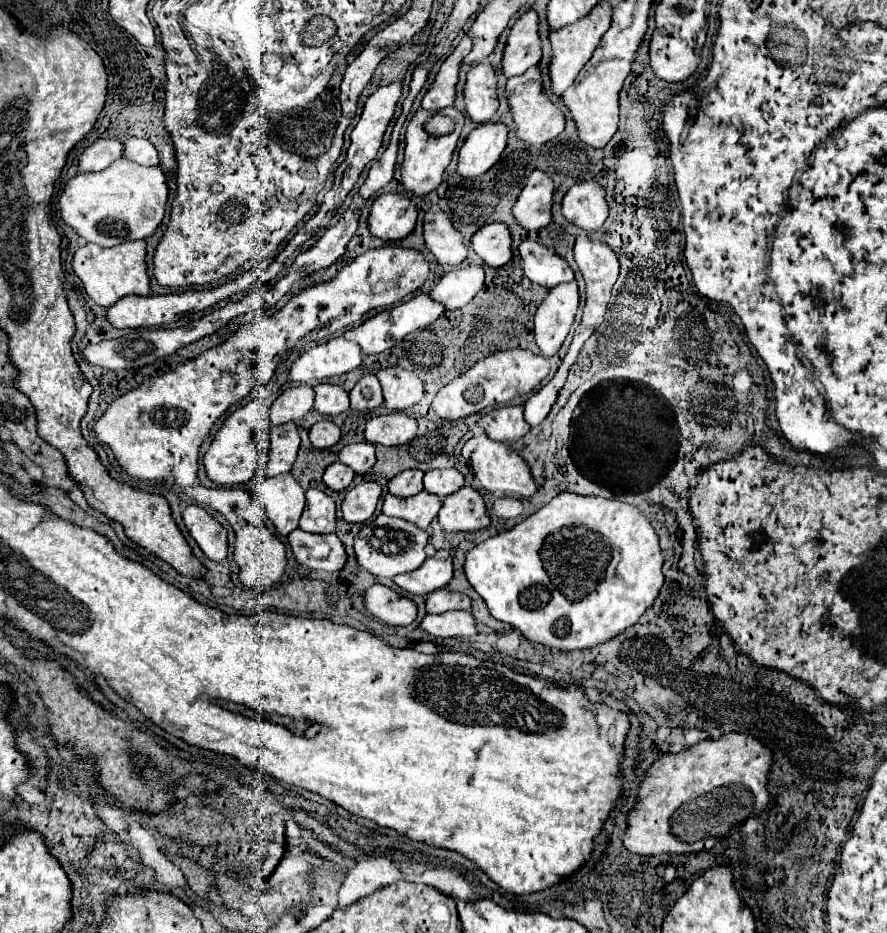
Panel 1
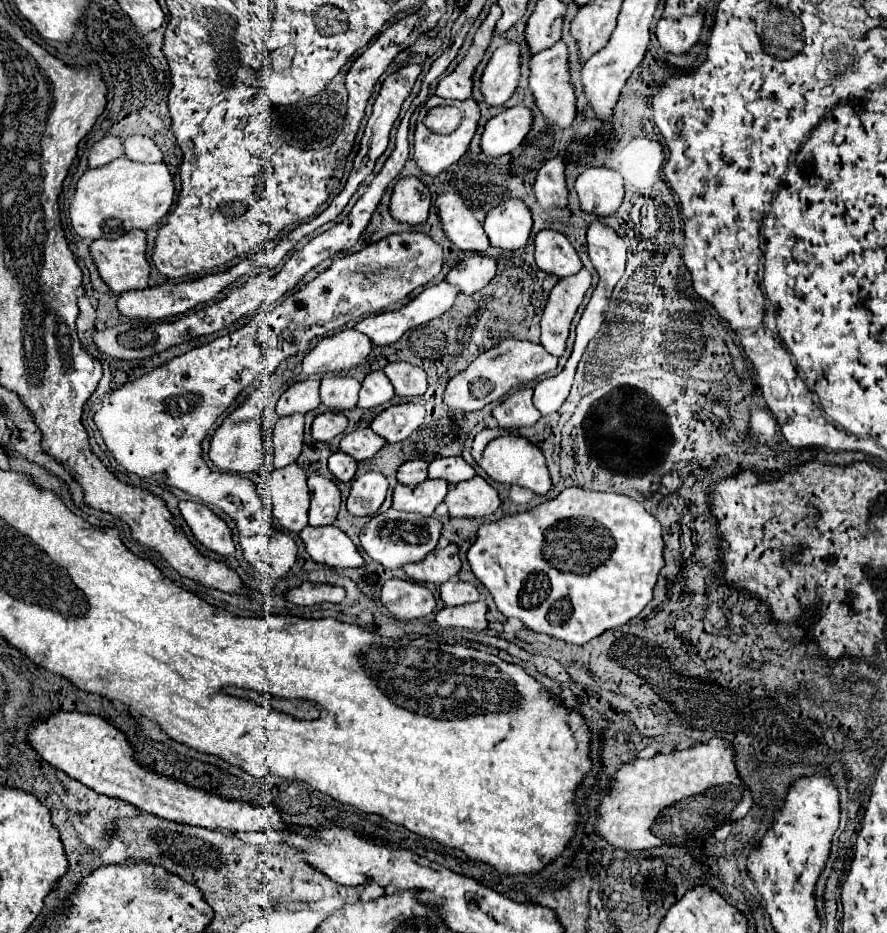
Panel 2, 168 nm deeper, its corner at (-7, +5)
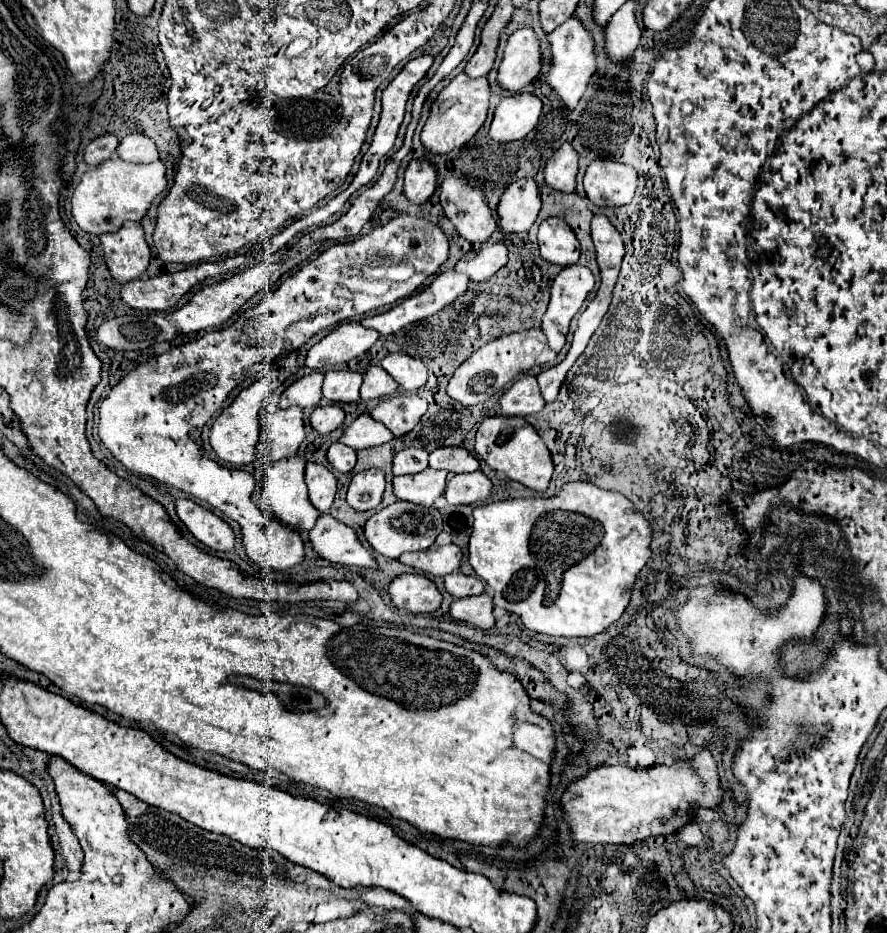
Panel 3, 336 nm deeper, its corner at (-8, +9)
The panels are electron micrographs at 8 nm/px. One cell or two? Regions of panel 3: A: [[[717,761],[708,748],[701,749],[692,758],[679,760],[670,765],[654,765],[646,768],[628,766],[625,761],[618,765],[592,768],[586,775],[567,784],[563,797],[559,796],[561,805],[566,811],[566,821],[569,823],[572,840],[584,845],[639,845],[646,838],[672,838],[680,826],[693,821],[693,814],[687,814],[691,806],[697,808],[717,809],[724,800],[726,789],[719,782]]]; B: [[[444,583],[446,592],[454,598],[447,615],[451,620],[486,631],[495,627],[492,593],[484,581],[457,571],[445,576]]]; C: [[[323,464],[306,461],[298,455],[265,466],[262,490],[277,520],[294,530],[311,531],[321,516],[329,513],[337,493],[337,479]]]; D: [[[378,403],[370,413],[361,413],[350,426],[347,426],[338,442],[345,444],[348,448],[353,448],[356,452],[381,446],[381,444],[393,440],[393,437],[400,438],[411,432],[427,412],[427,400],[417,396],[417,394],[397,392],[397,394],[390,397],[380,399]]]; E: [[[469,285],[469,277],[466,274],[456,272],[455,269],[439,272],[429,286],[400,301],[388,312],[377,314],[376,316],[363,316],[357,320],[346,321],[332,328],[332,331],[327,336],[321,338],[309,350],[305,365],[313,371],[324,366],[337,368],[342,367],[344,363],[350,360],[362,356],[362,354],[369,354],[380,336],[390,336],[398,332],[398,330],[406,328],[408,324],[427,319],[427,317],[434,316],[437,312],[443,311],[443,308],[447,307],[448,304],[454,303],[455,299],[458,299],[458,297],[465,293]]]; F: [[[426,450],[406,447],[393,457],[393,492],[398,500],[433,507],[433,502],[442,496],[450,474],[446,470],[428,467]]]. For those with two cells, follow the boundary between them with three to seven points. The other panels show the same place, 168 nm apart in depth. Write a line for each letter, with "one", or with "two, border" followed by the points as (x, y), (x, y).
A: one
B: two, border (486, 590), (476, 595), (454, 599)
C: two, border (307, 462), (304, 469), (304, 481), (308, 500), (321, 513)
D: two, border (370, 413), (373, 418), (380, 421), (394, 436)
E: two, border (359, 319), (363, 326), (374, 329), (380, 335)
F: two, border (427, 467), (416, 473), (394, 476)

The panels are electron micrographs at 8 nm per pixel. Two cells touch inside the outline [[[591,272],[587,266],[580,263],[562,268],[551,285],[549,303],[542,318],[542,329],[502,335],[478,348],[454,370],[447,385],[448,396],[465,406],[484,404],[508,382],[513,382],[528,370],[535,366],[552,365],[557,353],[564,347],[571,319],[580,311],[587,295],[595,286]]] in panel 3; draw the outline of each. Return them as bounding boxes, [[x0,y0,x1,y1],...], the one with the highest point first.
[[542,263,595,353],[447,329,557,406]]

